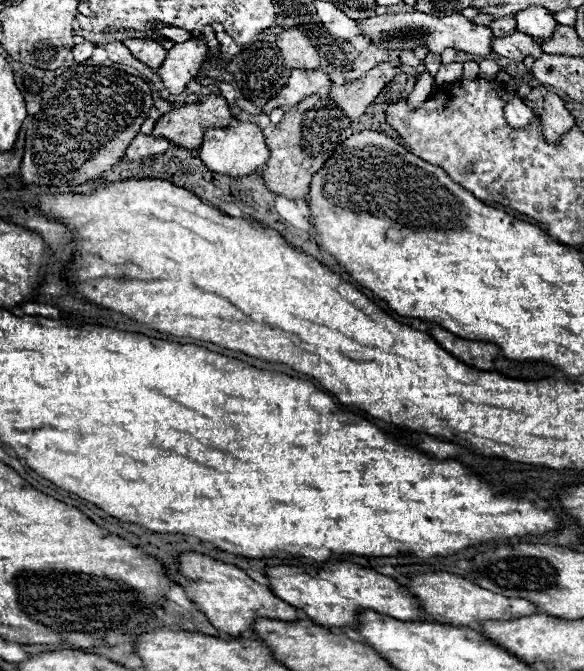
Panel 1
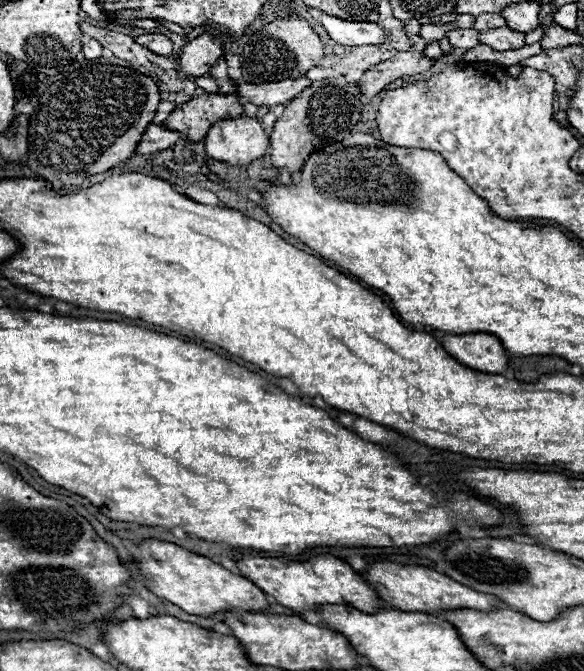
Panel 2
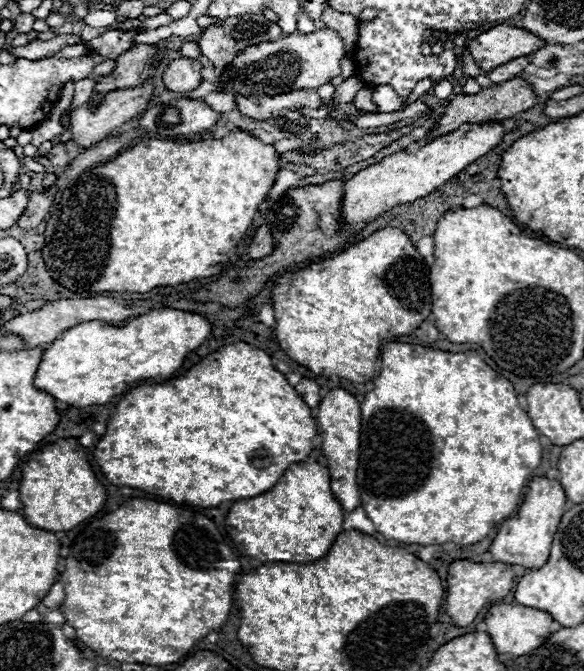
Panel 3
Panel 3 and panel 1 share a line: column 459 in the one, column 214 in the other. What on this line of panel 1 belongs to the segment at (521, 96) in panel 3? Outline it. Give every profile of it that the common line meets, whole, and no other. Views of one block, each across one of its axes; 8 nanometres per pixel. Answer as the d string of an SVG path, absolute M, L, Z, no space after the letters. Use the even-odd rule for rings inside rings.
M210 94L198 104L186 104L184 108L162 114L152 136L164 136L166 140L180 144L180 148L200 148L204 130L224 128L230 126L230 122L232 114L226 100Z

